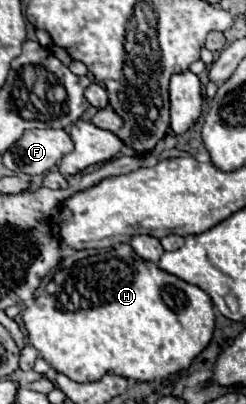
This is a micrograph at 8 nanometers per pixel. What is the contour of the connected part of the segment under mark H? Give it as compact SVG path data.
M128 243L116 245L106 253L106 257L108 259L86 257L76 261L72 267L54 273L44 293L22 311L30 345L38 349L50 367L78 383L102 379L106 373L134 381L156 381L186 369L212 339L212 299L200 287L162 271L152 261L140 259Z

